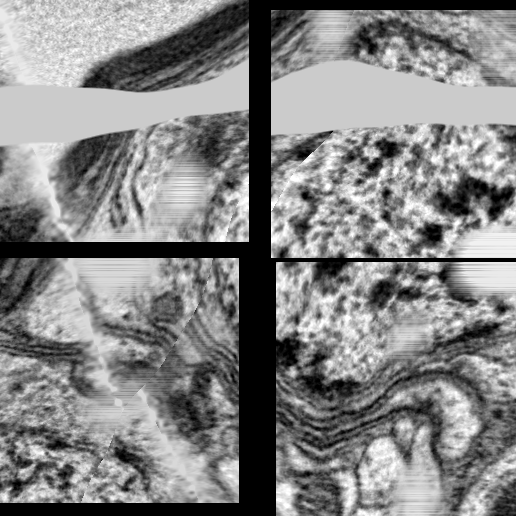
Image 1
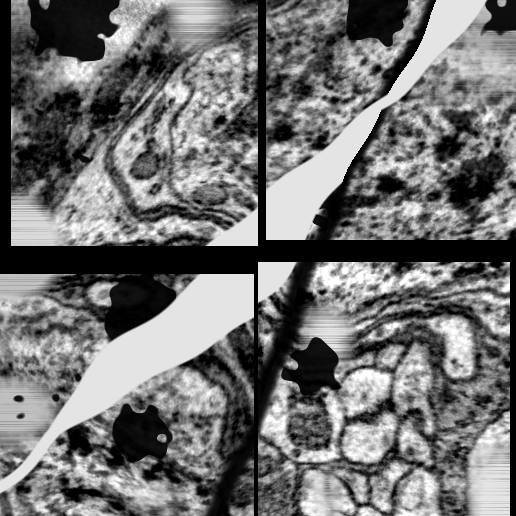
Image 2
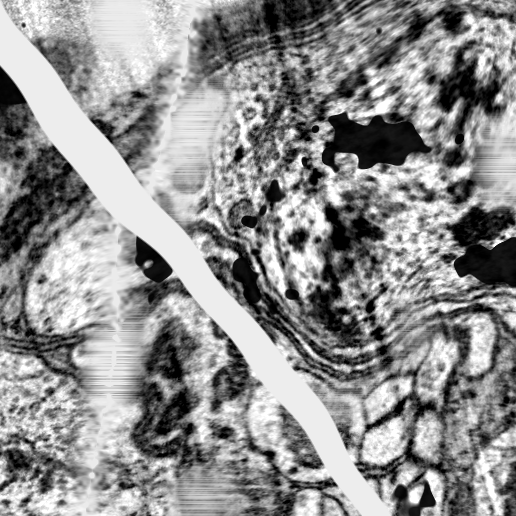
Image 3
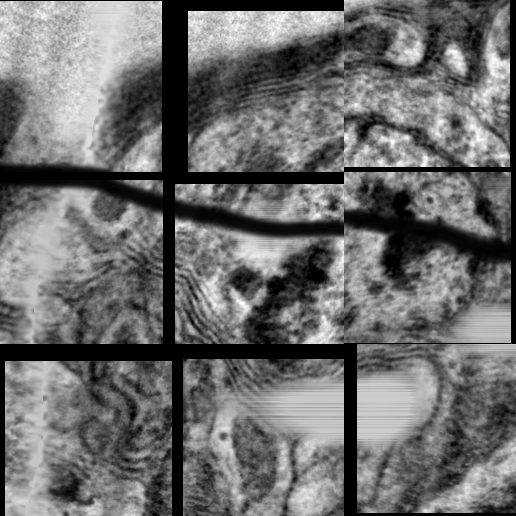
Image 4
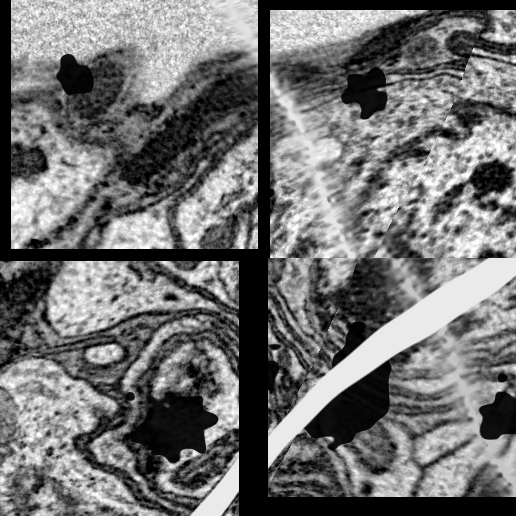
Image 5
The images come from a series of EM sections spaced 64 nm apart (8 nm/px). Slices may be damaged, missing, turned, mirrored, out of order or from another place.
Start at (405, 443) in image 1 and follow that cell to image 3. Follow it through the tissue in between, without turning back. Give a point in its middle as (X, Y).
(412, 361)

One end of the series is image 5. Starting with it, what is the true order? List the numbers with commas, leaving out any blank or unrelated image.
5, 4, 3, 2, 1

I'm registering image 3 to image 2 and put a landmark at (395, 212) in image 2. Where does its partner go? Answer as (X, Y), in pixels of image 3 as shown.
(401, 248)

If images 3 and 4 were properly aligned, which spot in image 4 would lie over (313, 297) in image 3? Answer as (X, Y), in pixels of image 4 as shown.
(246, 325)

